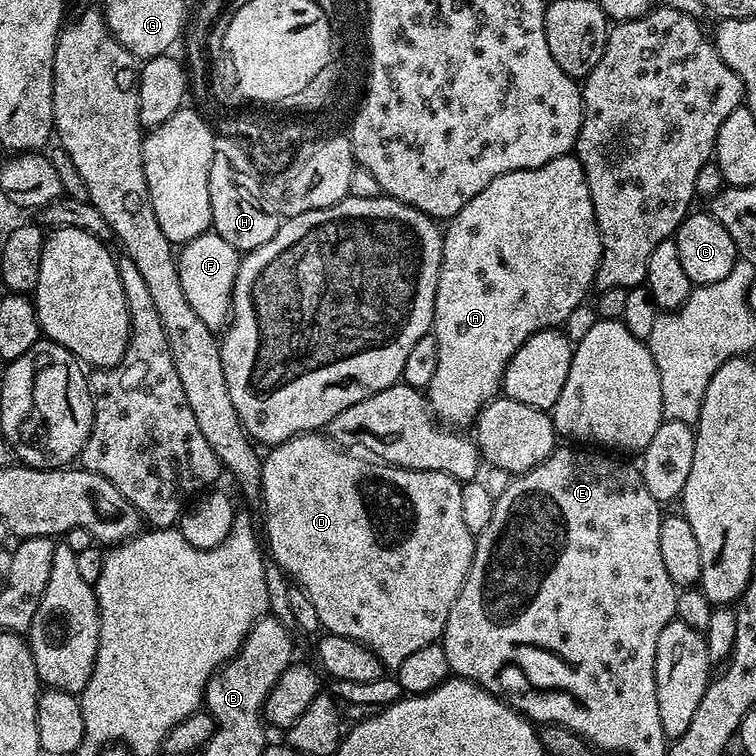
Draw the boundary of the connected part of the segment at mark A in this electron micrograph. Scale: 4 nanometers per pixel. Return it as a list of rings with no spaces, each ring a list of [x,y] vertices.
[[[572,154],[554,158],[537,168],[518,170],[494,178],[494,182],[490,182],[490,186],[486,186],[486,190],[474,194],[474,198],[470,198],[470,202],[466,202],[466,206],[462,206],[462,210],[458,210],[458,214],[447,221],[443,233],[442,262],[438,274],[438,286],[434,298],[434,318],[432,319],[434,335],[438,342],[438,370],[434,370],[434,378],[430,378],[426,389],[426,399],[428,407],[432,410],[432,415],[441,424],[451,426],[456,430],[464,430],[467,424],[469,427],[475,421],[480,411],[484,409],[484,405],[501,395],[504,371],[510,358],[522,346],[522,342],[526,342],[526,338],[530,338],[536,332],[544,332],[547,328],[559,329],[566,322],[566,318],[570,318],[570,310],[574,310],[579,304],[583,304],[589,299],[588,291],[593,291],[596,283],[596,271],[602,258],[602,242],[600,241],[600,231],[596,225],[594,202],[590,198],[590,190],[586,186],[584,167]]]

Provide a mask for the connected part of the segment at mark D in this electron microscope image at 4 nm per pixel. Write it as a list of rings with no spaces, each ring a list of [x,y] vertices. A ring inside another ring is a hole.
[[[305,432],[303,436],[290,438],[286,442],[275,445],[269,452],[272,453],[269,456],[265,455],[262,460],[260,487],[262,505],[264,504],[262,536],[266,541],[266,552],[284,571],[288,580],[299,585],[309,596],[320,619],[321,629],[333,636],[350,638],[364,644],[388,670],[398,669],[403,659],[413,654],[414,650],[437,643],[444,635],[446,618],[450,618],[450,606],[454,606],[466,582],[476,549],[474,533],[466,530],[466,522],[462,519],[461,481],[455,480],[453,476],[447,476],[445,472],[419,472],[409,468],[396,468],[393,464],[373,462],[355,451],[337,446],[327,435],[316,432]]]

